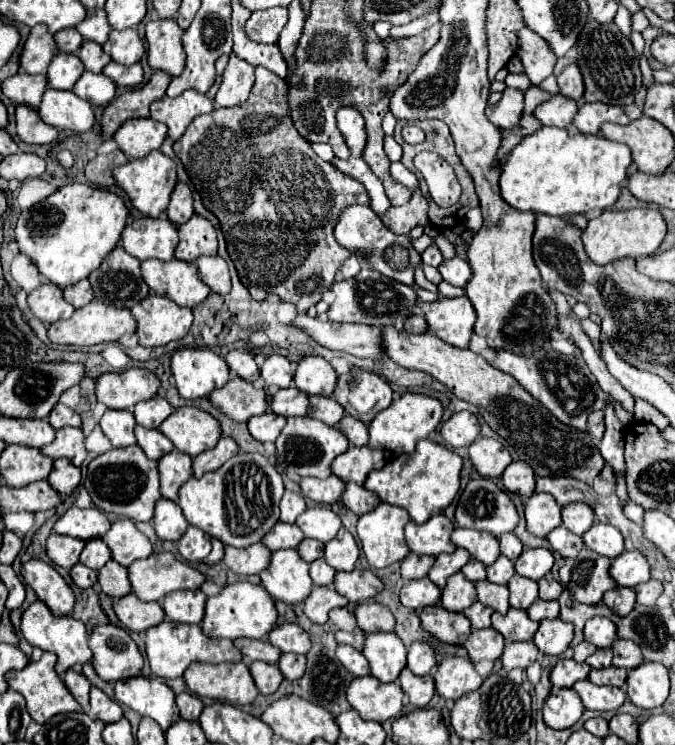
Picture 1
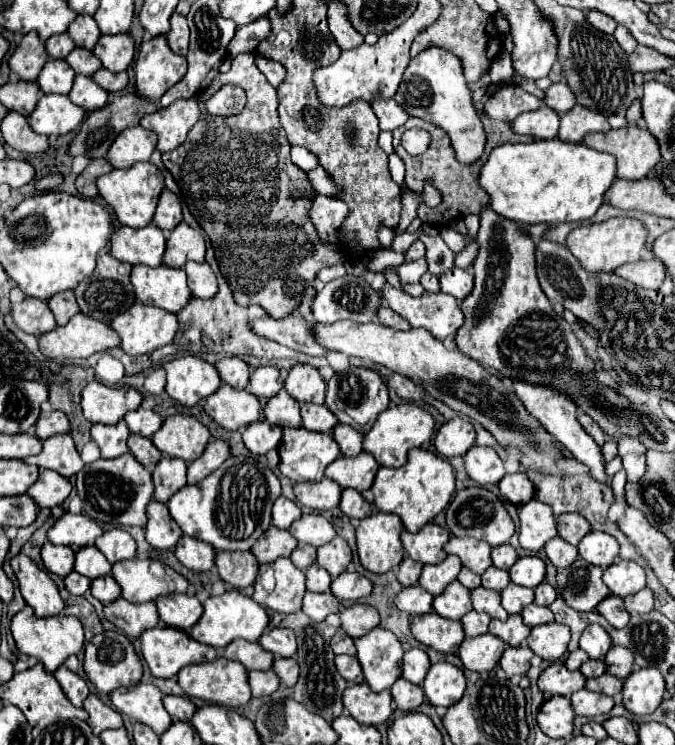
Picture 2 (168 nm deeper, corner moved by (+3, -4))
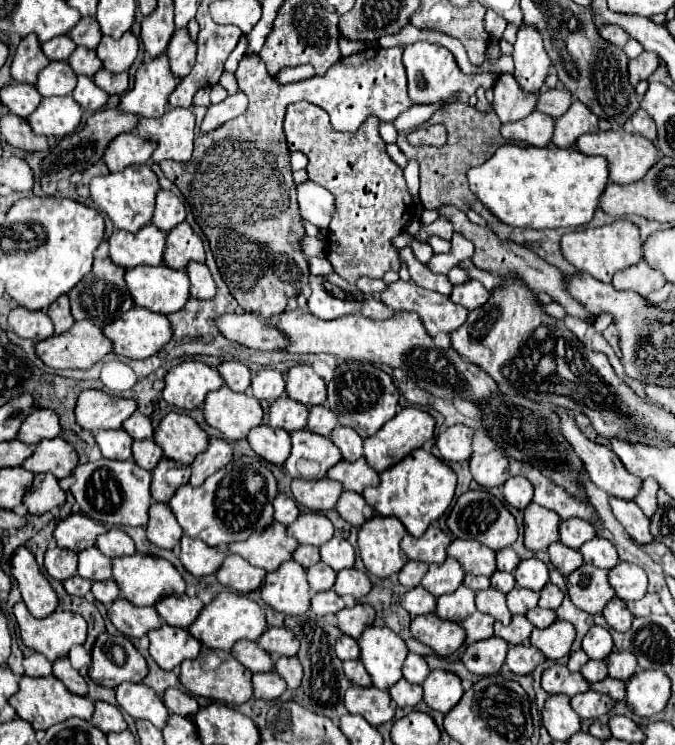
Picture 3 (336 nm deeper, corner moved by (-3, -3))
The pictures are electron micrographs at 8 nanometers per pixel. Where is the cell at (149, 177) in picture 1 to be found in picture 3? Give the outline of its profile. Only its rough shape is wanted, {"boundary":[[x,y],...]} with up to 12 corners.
{"boundary":[[129,165],[91,179],[91,199],[115,229],[151,223],[157,175]]}

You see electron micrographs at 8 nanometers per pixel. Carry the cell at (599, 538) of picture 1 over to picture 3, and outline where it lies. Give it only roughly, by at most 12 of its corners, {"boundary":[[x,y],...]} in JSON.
{"boundary":[[595,537],[583,543],[585,563],[613,569],[619,563],[611,541]]}

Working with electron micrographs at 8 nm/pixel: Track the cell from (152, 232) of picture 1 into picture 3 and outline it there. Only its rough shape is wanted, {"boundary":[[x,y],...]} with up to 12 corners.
{"boundary":[[155,225],[115,231],[115,265],[161,265],[165,233]]}

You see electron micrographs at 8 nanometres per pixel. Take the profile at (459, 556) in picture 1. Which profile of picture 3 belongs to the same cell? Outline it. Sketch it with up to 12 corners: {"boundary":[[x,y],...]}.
{"boundary":[[447,557],[429,565],[421,585],[435,597],[463,583],[461,563]]}

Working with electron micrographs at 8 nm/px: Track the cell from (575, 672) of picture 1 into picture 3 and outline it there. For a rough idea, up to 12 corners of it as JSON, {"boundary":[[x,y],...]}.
{"boundary":[[567,665],[543,671],[541,685],[551,695],[573,697],[589,683]]}

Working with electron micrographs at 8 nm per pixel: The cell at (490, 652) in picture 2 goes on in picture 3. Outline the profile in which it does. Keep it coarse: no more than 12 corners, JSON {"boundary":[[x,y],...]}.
{"boundary":[[469,643],[461,661],[475,675],[499,673],[509,643]]}

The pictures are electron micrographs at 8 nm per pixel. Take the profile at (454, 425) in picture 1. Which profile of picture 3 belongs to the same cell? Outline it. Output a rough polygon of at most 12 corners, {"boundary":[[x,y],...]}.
{"boundary":[[451,425],[437,437],[445,461],[465,461],[471,455],[475,431]]}

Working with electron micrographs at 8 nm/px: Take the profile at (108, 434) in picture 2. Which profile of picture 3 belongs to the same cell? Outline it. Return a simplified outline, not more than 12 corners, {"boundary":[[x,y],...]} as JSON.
{"boundary":[[123,429],[97,431],[105,459],[129,459],[131,435]]}

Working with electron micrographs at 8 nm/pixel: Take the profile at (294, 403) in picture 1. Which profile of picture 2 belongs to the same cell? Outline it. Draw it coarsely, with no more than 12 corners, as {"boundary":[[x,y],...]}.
{"boundary":[[285,390],[269,398],[265,418],[301,426],[301,404]]}

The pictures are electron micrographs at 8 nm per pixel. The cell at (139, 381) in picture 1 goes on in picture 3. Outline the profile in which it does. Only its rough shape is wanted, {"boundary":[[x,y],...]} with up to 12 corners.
{"boundary":[[99,389],[79,395],[75,417],[87,431],[119,429],[135,399]]}

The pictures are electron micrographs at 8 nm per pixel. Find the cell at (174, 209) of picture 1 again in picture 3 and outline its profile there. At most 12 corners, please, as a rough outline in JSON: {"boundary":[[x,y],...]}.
{"boundary":[[171,191],[157,193],[153,225],[171,231],[185,221],[185,205]]}

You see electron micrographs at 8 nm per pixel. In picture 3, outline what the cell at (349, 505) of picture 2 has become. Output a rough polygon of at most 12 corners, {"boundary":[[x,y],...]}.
{"boundary":[[341,493],[335,509],[355,527],[375,515],[365,497]]}

